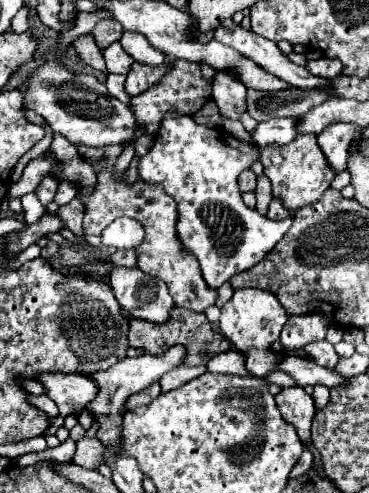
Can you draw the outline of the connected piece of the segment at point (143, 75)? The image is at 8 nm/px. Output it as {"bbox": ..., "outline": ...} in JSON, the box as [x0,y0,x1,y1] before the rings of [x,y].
{"bbox":[126,61,172,97],"outline":[[[134,61],[134,65],[130,67],[128,75],[126,75],[126,93],[130,97],[134,95],[140,95],[144,91],[148,91],[150,87],[154,87],[156,83],[160,83],[160,79],[172,69],[172,61],[164,61],[162,65],[158,67],[152,67],[152,65],[144,65],[144,63],[138,63]]]}

